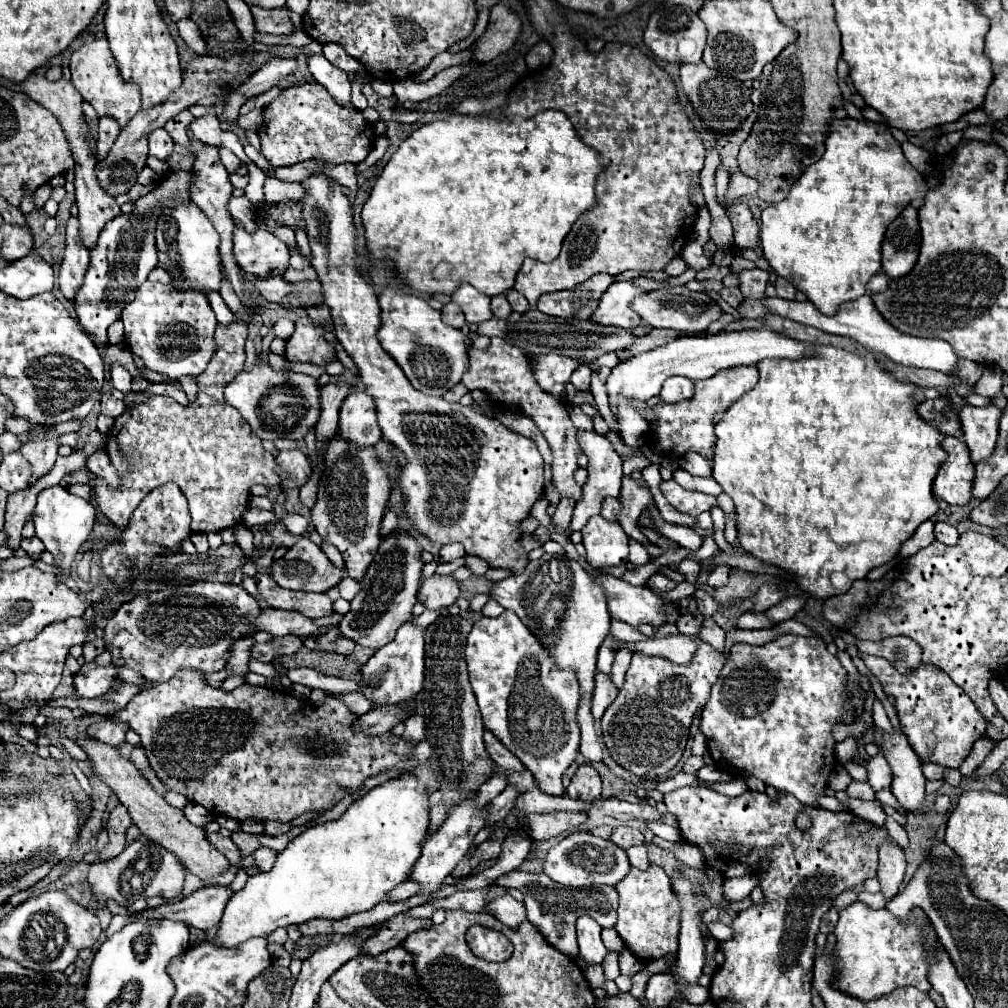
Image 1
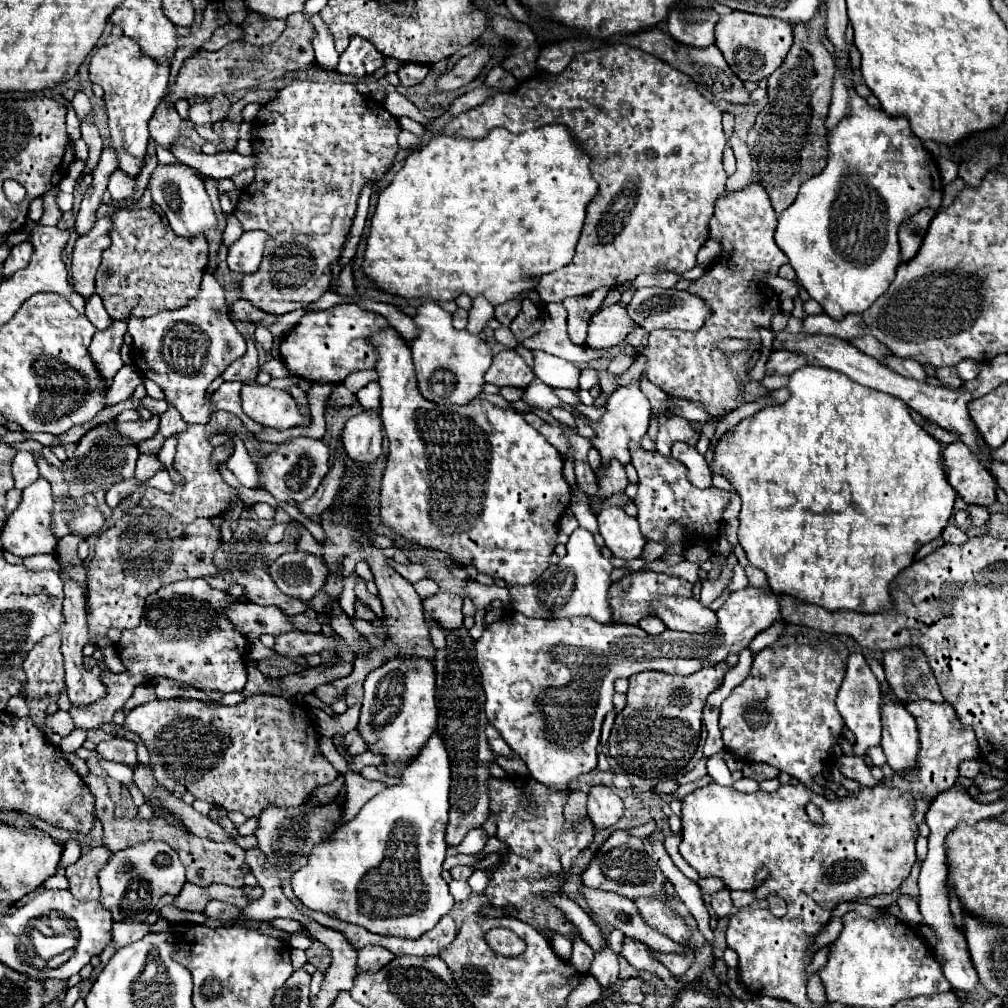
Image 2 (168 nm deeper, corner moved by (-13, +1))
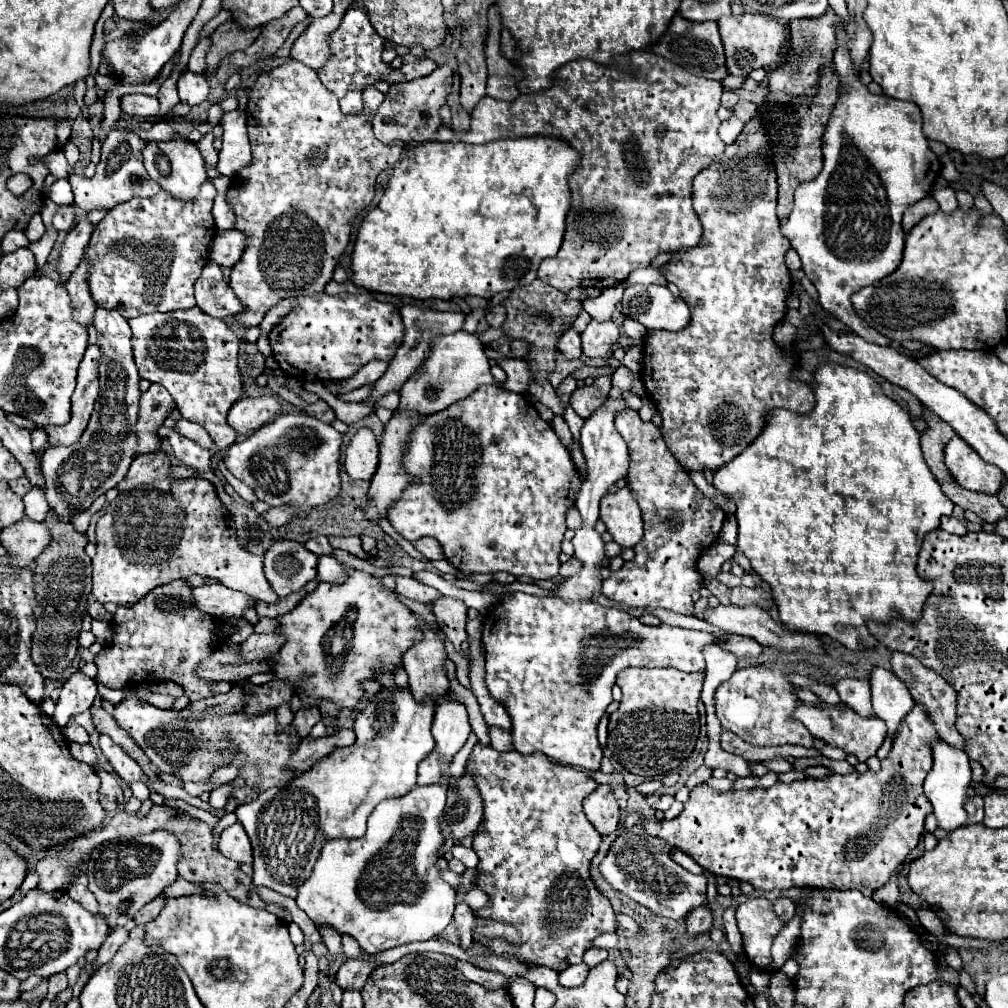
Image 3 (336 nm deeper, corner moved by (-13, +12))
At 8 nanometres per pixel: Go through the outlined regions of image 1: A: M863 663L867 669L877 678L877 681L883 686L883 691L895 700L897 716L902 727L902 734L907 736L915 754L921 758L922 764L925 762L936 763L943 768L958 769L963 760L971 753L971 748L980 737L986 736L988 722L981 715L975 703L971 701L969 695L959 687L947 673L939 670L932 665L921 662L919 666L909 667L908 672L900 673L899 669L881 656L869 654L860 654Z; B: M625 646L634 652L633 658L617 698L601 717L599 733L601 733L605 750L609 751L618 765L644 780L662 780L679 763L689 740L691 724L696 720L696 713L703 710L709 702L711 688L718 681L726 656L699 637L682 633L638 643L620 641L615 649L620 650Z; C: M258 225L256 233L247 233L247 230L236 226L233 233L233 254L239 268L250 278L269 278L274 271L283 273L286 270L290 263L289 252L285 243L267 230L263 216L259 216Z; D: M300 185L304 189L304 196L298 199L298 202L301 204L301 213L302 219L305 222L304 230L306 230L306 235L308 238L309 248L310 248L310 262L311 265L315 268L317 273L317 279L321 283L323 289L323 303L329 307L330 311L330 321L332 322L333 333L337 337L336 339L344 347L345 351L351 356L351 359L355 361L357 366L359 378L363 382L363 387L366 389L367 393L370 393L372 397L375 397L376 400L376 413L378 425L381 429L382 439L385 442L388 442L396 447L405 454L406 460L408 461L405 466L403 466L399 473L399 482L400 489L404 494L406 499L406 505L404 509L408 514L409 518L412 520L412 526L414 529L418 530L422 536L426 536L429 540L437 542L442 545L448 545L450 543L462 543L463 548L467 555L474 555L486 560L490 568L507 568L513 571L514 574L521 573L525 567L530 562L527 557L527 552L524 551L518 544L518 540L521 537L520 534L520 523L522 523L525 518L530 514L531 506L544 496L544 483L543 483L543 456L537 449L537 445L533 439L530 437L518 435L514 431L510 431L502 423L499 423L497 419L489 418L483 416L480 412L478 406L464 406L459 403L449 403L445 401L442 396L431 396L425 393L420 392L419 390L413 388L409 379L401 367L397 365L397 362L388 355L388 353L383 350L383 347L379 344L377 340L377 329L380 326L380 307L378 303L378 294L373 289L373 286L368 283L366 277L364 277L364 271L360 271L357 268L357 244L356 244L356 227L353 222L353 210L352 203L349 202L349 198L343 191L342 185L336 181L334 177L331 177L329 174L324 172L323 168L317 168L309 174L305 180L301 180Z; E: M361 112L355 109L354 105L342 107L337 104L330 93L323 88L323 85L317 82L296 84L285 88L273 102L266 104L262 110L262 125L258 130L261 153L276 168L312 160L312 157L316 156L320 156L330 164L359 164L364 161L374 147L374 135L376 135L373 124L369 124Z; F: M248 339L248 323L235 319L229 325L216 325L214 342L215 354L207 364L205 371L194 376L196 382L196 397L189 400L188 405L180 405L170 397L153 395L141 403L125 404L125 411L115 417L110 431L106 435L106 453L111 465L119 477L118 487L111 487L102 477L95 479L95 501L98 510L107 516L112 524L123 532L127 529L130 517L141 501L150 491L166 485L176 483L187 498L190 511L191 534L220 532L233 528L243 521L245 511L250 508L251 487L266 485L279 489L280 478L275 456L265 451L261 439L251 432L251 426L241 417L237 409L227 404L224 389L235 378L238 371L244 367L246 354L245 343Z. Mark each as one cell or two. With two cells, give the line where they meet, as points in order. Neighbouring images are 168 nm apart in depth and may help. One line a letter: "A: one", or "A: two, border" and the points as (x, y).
A: one
B: two, border (695, 637), (694, 652), (682, 664), (664, 656), (634, 652)
C: one
D: one
E: one
F: one

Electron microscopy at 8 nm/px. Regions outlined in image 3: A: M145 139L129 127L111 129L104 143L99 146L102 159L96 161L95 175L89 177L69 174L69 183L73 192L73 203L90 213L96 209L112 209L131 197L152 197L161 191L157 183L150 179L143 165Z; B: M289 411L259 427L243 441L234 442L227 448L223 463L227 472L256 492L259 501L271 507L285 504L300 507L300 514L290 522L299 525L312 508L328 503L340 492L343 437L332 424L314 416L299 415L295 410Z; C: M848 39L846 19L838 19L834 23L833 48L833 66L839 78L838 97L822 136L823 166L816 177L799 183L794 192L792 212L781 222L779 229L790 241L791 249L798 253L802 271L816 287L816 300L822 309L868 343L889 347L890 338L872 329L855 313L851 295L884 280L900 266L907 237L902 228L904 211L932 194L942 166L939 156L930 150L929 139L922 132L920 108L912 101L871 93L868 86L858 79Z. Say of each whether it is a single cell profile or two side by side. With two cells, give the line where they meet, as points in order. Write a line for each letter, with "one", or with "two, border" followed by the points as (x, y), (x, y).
A: one
B: one
C: one

